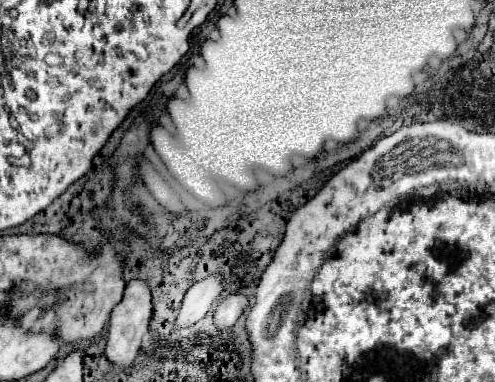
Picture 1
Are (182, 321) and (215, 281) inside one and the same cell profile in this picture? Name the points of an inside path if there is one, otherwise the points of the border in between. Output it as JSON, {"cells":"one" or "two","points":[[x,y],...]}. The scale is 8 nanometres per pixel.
{"cells":"one","points":[[200,302]]}

